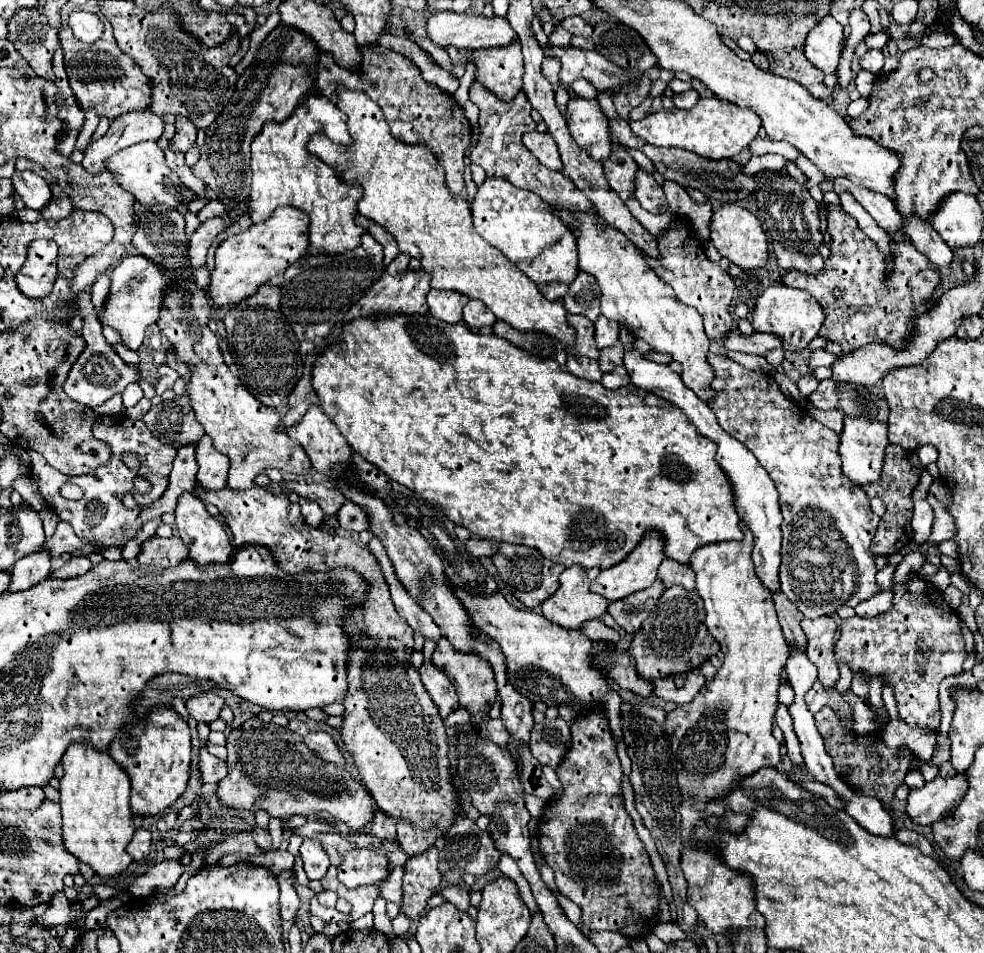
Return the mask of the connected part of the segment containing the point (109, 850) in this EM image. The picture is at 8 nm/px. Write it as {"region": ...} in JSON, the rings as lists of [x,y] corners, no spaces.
{"region":[[[70,745],[68,753],[62,757],[62,765],[66,775],[60,779],[60,807],[62,807],[62,843],[64,849],[74,855],[78,861],[90,865],[90,869],[102,877],[102,879],[114,879],[120,873],[124,873],[130,863],[134,861],[126,845],[132,841],[134,835],[134,815],[128,805],[130,797],[130,779],[124,775],[124,769],[114,763],[114,759],[108,753],[92,751],[90,745]]]}

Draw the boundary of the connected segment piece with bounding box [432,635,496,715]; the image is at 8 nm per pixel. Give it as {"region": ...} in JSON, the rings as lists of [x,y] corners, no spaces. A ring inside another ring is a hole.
{"region":[[[444,635],[440,637],[440,641],[432,653],[432,661],[434,661],[434,665],[438,665],[438,669],[442,669],[446,673],[446,677],[450,677],[450,681],[454,681],[462,707],[466,707],[472,715],[490,711],[490,707],[496,701],[496,681],[494,681],[494,671],[488,661],[482,661],[482,657],[478,657],[476,653],[458,651]]]}

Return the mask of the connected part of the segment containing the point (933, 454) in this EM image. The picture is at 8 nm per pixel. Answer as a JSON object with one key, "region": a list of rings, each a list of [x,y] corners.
{"region":[[[924,445],[920,446],[917,449],[918,455],[920,455],[920,463],[926,467],[926,465],[930,465],[930,463],[934,463],[936,459],[938,459],[938,451],[932,445]]]}

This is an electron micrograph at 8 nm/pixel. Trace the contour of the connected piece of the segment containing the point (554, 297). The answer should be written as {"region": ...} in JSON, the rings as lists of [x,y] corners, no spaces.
{"region":[[[556,283],[556,285],[538,285],[538,289],[540,289],[540,293],[546,297],[546,299],[550,299],[550,301],[560,301],[564,295],[566,295],[566,285],[562,285],[562,283]]]}

